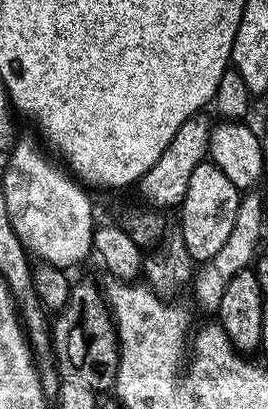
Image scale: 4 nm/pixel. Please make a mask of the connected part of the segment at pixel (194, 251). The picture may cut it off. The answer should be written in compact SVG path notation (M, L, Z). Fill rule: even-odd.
M210 162L199 164L190 175L188 189L181 205L183 218L179 222L178 231L185 242L185 250L197 262L206 262L218 254L229 234L233 231L233 222L237 222L237 210L241 199L241 189L233 186L229 178L225 178L222 170Z

